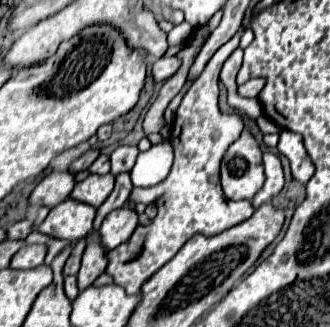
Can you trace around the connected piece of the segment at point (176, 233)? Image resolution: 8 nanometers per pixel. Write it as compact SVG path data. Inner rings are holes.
M241 26L237 34L213 54L203 74L185 92L171 128L171 144L175 150L175 160L169 176L151 188L131 190L129 202L133 204L139 204L139 202L149 204L153 200L159 200L159 214L149 226L138 224L126 244L107 252L107 260L109 260L107 274L111 274L114 283L119 284L129 295L139 294L141 284L147 278L151 278L163 264L167 264L183 246L183 242L189 240L193 234L197 232L205 236L219 234L247 220L255 212L251 200L229 204L219 182L221 158L225 156L227 148L239 138L243 130L243 120L237 114L221 114L221 110L217 108L217 86L219 86L219 74L221 74L223 62L239 46L239 38L243 30L245 28Z

